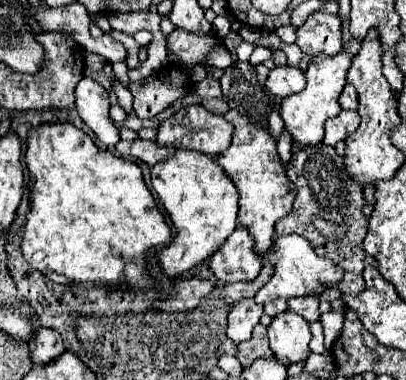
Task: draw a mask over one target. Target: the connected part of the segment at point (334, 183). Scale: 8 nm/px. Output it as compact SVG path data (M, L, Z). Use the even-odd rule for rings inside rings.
M319 143L315 147L305 147L305 149L293 147L293 157L287 165L287 177L295 185L295 203L293 203L291 215L285 215L275 225L277 235L297 233L305 237L313 245L319 257L327 257L345 269L345 275L339 283L339 291L347 295L359 295L359 291L363 291L363 285L365 285L361 275L363 269L367 265L375 265L375 259L367 255L363 249L363 239L367 235L367 217L361 211L365 205L363 187L359 187L359 183L349 179L349 175L343 169L343 157L337 155L337 151L325 143ZM313 217L321 217L333 223L347 223L345 239L339 243L327 243L319 235L319 231L313 227L313 221L311 221Z

